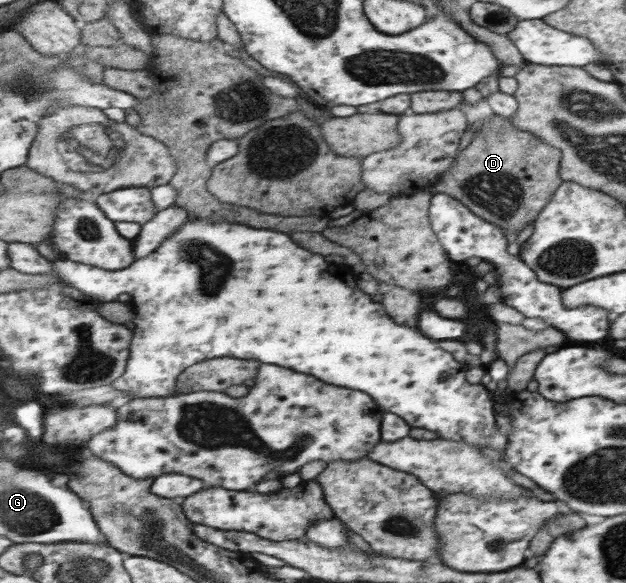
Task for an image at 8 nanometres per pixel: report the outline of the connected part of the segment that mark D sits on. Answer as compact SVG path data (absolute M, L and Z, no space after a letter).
M494 114L461 152L457 162L440 176L441 181L432 185L429 194L445 194L458 200L475 216L515 236L527 224L535 223L535 217L563 183L559 176L562 156L562 149L553 148L533 133L519 130Z

